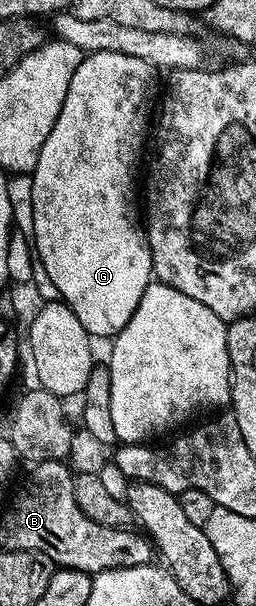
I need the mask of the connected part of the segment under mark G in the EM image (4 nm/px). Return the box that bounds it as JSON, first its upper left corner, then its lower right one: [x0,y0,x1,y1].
[31,52,158,337]

